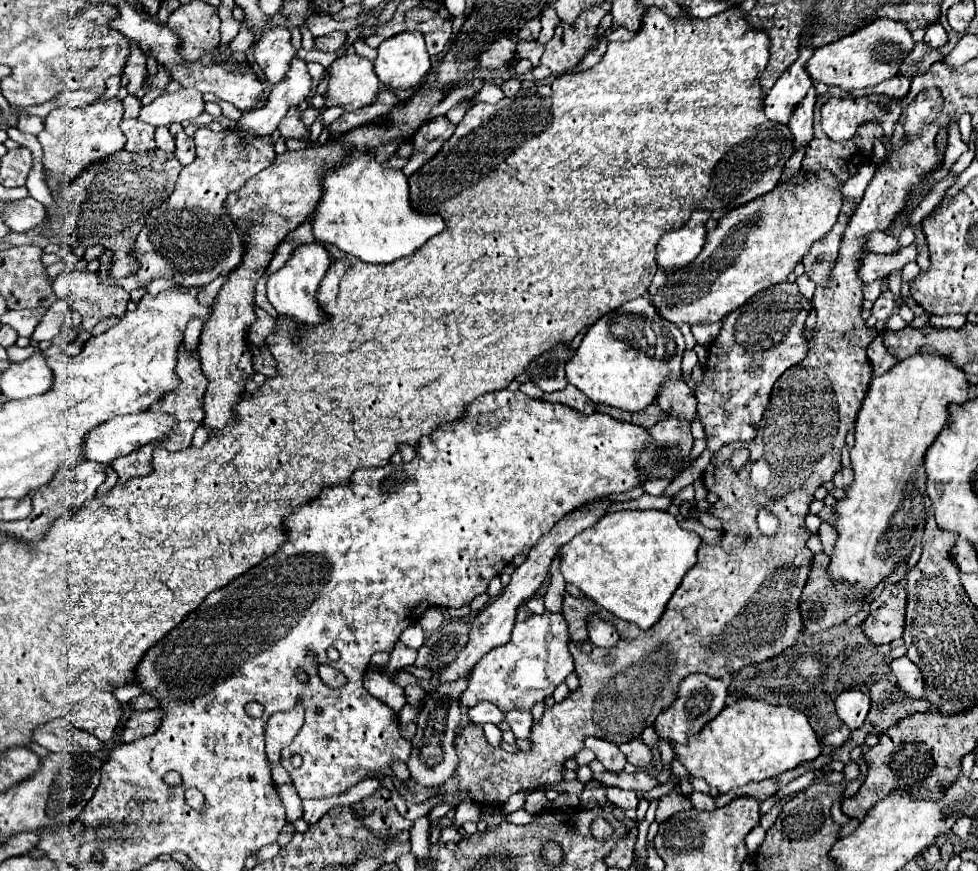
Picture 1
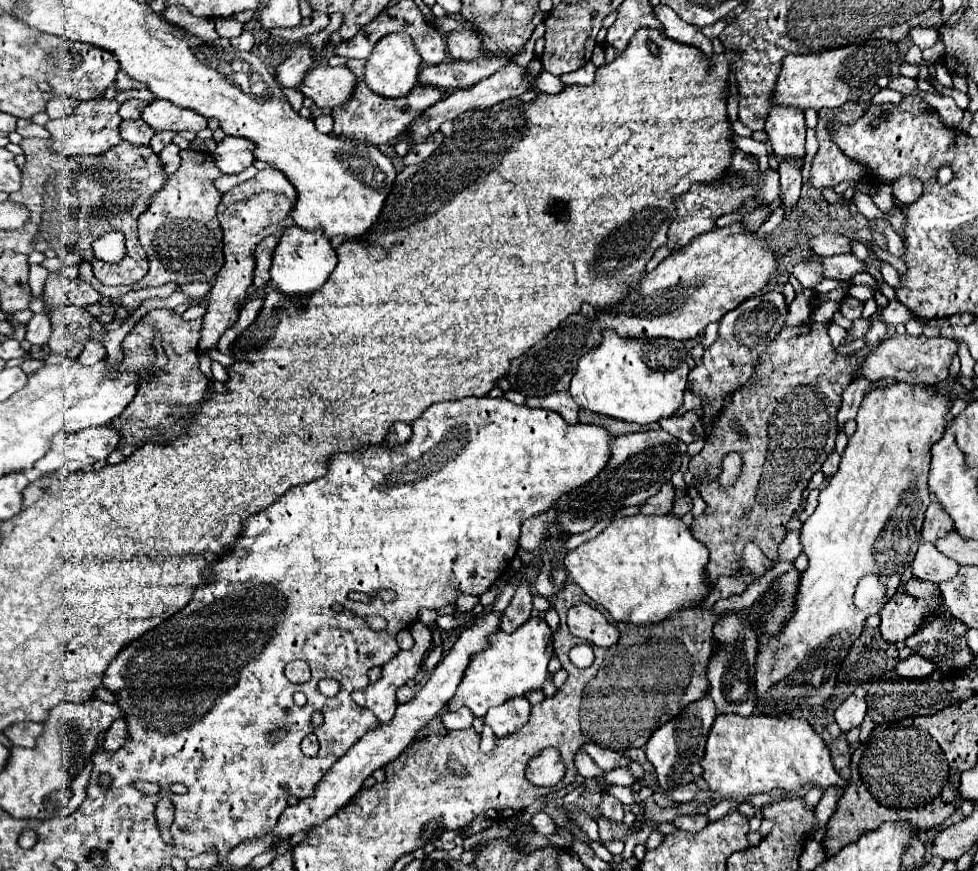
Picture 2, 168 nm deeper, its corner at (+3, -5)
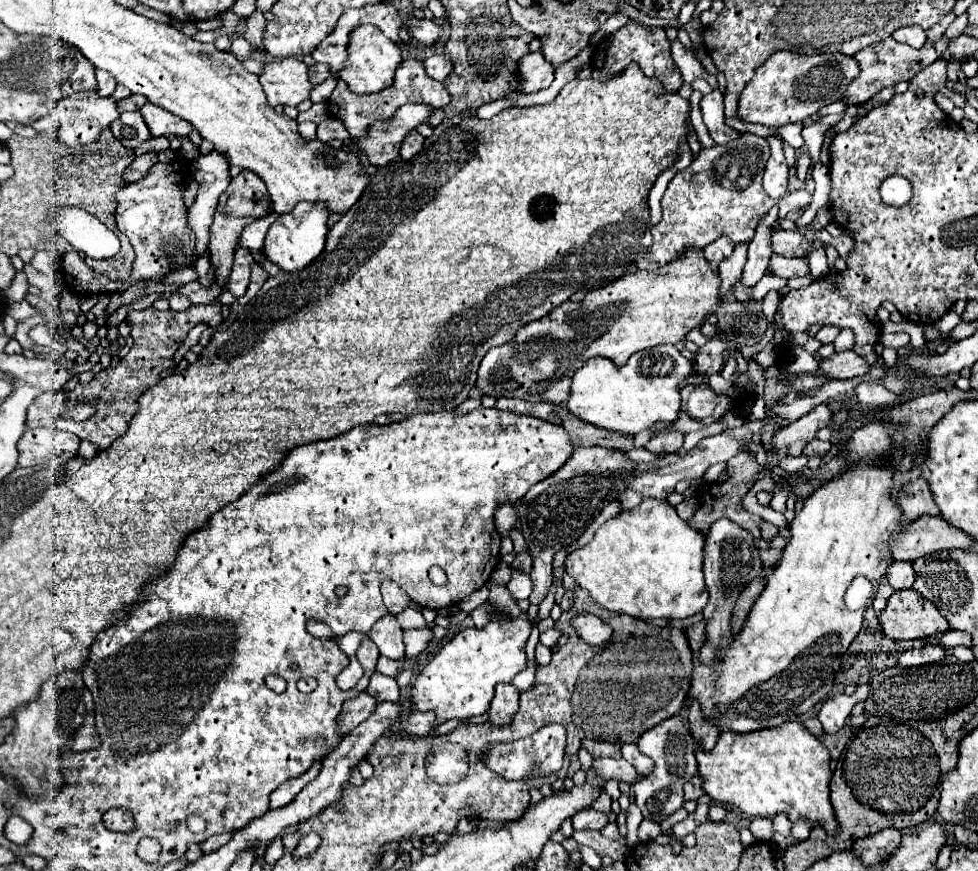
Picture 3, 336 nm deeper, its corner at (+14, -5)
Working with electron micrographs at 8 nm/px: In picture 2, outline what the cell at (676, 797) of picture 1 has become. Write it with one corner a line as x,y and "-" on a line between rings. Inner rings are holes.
681,815
673,823
675,823
677,829
689,831
689,833
697,833
709,823
709,819
707,819
707,815

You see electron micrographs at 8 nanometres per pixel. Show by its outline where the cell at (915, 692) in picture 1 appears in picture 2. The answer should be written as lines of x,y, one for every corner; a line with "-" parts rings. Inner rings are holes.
909,655
907,659
901,659
895,669
897,669
897,675
901,675
901,677
925,679
927,675
931,675
937,669
937,665
931,659
925,659
923,655

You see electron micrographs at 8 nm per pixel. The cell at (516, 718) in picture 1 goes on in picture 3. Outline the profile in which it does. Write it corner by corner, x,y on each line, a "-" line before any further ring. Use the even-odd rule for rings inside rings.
500,683
498,691
490,703
488,719
492,725
508,725
518,711
518,691
510,683

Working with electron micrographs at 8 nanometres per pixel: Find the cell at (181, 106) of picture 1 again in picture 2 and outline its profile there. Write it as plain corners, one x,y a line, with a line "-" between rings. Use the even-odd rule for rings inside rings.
153,101
141,115
155,131
201,131
207,127
207,119
191,109
181,109
169,101

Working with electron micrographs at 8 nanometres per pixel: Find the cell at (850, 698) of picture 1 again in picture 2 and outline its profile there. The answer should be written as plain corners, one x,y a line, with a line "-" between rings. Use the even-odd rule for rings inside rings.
849,695
837,709
835,709
835,721
839,723
841,731
847,733
849,729
857,727
863,723
863,717
867,713
867,703
865,699

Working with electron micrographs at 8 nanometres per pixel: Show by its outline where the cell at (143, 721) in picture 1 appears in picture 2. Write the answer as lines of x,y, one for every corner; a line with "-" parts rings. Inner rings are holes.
121,717
121,719
115,719
113,725
107,729
103,749
115,751
115,749
123,747
127,741
129,741
129,735
127,735
127,727
125,727
125,719

